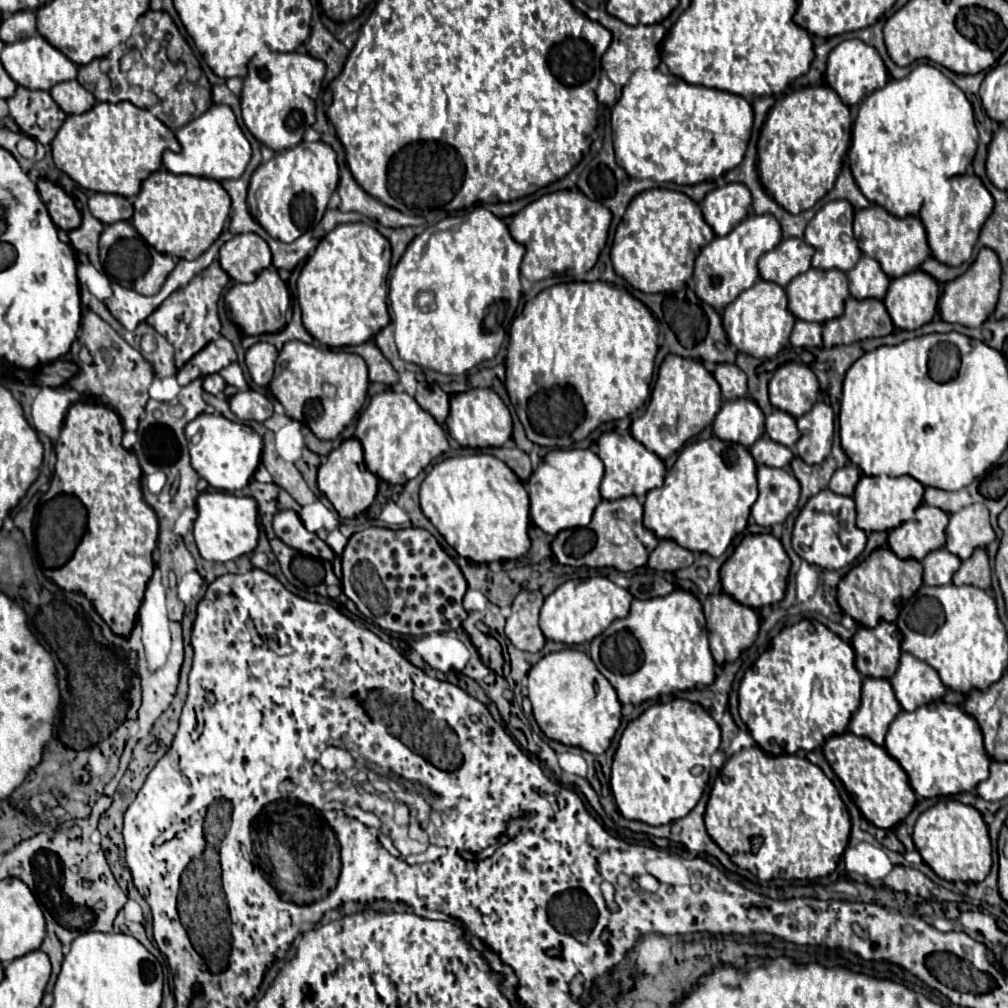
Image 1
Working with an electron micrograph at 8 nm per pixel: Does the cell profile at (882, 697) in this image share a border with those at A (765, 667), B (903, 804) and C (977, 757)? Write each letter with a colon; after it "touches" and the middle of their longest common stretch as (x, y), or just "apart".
A: touches (858, 703)
B: touches (866, 737)
C: touches (888, 727)

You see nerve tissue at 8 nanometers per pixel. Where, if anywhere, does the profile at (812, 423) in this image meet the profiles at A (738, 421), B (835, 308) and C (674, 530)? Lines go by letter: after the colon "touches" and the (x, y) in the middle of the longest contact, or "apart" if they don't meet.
A: apart
B: apart
C: apart

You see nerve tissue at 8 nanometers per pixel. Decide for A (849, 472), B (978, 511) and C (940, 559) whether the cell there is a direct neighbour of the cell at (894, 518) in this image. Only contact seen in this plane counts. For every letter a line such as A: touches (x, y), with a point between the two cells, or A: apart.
A: touches (855, 485)
B: apart
C: apart

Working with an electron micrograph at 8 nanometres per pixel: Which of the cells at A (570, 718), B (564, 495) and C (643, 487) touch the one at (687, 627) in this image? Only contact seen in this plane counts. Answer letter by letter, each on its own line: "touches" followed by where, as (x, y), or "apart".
A: touches (610, 684)
B: apart
C: apart

